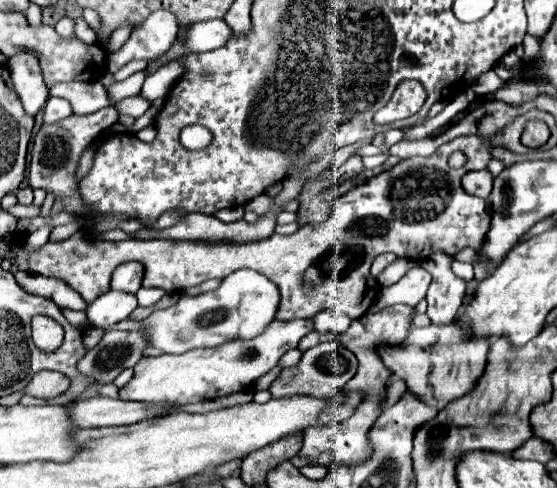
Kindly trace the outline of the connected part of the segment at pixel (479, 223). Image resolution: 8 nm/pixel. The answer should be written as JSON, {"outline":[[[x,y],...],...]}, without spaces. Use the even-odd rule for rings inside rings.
{"outline":[[[460,136],[460,138],[456,138],[448,144],[442,144],[428,158],[416,156],[416,158],[400,160],[392,170],[386,170],[386,172],[370,178],[366,184],[360,184],[360,186],[352,188],[350,192],[338,196],[328,220],[324,220],[318,226],[300,226],[290,236],[272,234],[266,240],[258,240],[258,242],[250,242],[250,244],[206,244],[206,240],[196,240],[196,242],[186,242],[186,240],[180,240],[180,242],[178,240],[98,242],[98,240],[92,240],[90,236],[84,236],[82,232],[76,232],[68,240],[56,242],[56,244],[48,242],[46,246],[42,246],[40,250],[36,250],[32,254],[26,252],[24,248],[20,248],[16,252],[18,268],[24,270],[24,272],[30,272],[30,274],[58,278],[58,280],[66,282],[72,290],[76,290],[86,302],[94,302],[102,292],[106,292],[108,286],[110,286],[110,276],[112,276],[114,268],[124,264],[124,262],[130,262],[130,260],[136,260],[144,266],[144,288],[162,288],[166,292],[184,290],[184,288],[202,284],[204,280],[210,280],[210,278],[222,280],[222,276],[228,276],[228,274],[236,272],[238,268],[252,268],[252,270],[264,274],[268,280],[272,280],[280,290],[280,304],[278,304],[276,320],[314,318],[320,310],[326,310],[326,308],[338,310],[338,312],[350,316],[352,320],[356,320],[356,318],[364,316],[376,300],[378,288],[376,288],[376,280],[370,276],[370,266],[372,266],[372,260],[380,252],[394,252],[396,256],[404,256],[408,260],[426,260],[434,252],[444,252],[448,256],[454,256],[456,252],[460,252],[464,248],[482,250],[482,244],[486,242],[486,232],[490,230],[490,214],[486,212],[486,202],[480,200],[480,198],[468,196],[468,204],[462,202],[460,178],[470,170],[486,168],[492,160],[490,148],[492,148],[490,140],[484,140],[480,136]],[[454,150],[462,150],[462,152],[468,154],[468,164],[460,170],[448,168],[448,156]],[[342,244],[362,246],[364,248],[362,262],[356,268],[352,268],[348,272],[348,276],[342,276],[342,278],[336,278],[336,280],[326,280],[326,282],[312,286],[312,288],[304,286],[304,282],[302,282],[304,270],[316,258],[328,254],[332,250],[332,246],[342,246]]]}

